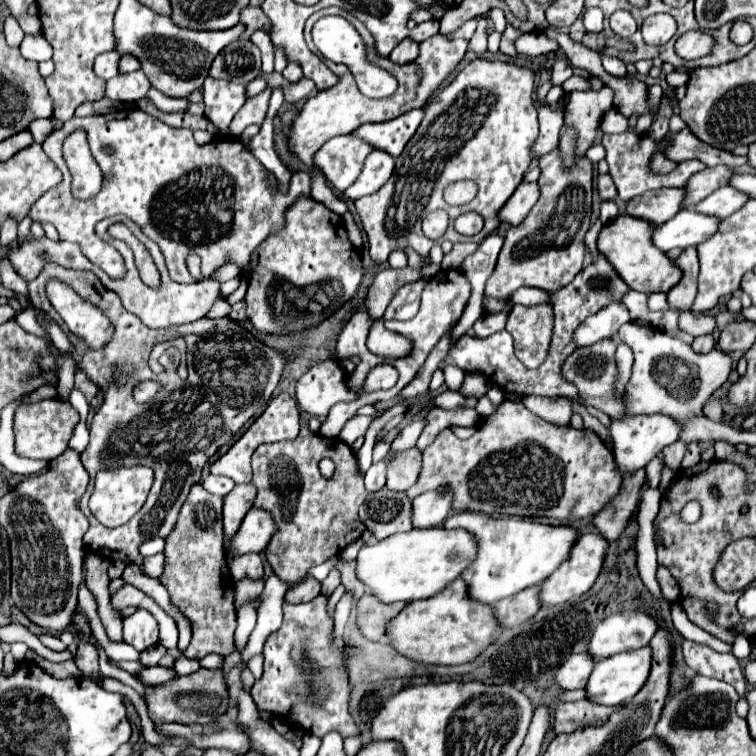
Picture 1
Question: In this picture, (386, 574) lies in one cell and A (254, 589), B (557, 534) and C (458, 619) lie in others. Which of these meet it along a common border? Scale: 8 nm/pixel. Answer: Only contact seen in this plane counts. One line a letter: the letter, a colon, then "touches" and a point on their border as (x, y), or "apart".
A: apart
B: touches (472, 539)
C: touches (435, 593)

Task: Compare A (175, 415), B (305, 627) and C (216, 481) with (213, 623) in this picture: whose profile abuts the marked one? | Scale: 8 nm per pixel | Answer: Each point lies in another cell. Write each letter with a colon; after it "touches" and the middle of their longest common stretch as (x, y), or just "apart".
A: touches (180, 508)
B: apart
C: touches (210, 492)

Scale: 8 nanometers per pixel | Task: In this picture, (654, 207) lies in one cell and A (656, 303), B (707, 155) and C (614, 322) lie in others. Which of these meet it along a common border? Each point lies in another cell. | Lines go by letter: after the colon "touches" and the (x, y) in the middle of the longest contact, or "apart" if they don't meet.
A: apart
B: apart
C: apart

